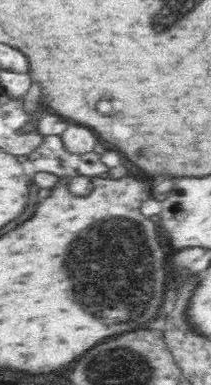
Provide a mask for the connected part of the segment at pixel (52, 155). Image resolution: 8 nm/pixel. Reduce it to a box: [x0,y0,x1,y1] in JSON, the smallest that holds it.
[29,136,109,179]

